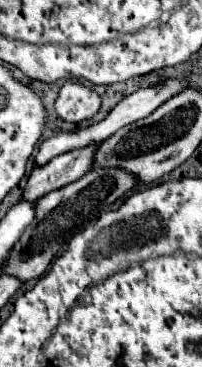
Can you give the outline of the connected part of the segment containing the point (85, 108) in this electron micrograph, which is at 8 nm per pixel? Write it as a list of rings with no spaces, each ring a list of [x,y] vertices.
[[[67,81],[59,91],[55,109],[61,119],[79,123],[79,121],[95,117],[101,109],[101,103],[103,99],[97,91],[89,89],[87,85],[79,81]]]

